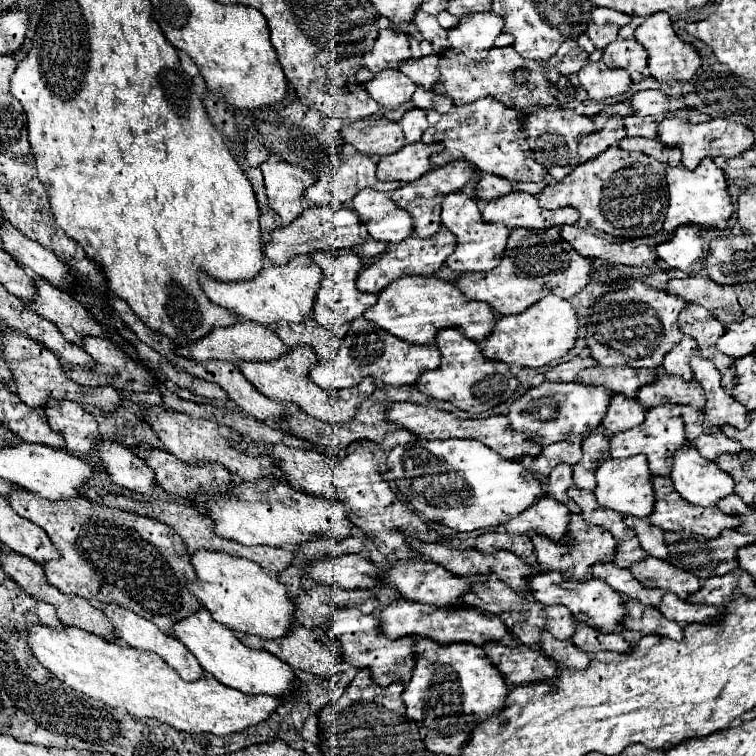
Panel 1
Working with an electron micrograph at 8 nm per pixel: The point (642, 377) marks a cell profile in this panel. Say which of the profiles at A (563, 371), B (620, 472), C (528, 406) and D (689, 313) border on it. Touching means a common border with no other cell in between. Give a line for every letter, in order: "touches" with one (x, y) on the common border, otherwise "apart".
A: touches (584, 369)
B: apart
C: touches (595, 386)
D: apart

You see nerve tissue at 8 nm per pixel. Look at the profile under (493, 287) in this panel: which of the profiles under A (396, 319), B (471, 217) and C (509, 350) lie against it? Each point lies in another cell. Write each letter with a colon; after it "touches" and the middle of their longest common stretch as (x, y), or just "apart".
A: touches (474, 299)
B: touches (496, 265)
C: touches (534, 303)

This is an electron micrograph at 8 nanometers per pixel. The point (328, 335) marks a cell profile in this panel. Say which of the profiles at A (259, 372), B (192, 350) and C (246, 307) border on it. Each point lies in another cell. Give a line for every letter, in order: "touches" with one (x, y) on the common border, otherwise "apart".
A: touches (309, 347)
B: touches (281, 340)
C: touches (294, 322)

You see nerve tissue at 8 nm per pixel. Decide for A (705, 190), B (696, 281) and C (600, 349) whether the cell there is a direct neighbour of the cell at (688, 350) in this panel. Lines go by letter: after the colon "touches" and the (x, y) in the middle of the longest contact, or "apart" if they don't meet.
A: apart
B: apart
C: touches (669, 350)

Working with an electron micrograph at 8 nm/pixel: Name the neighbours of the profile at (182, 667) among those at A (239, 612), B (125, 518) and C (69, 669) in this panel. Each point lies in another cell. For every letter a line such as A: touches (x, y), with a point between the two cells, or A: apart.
A: apart
B: touches (141, 616)
C: touches (162, 658)

